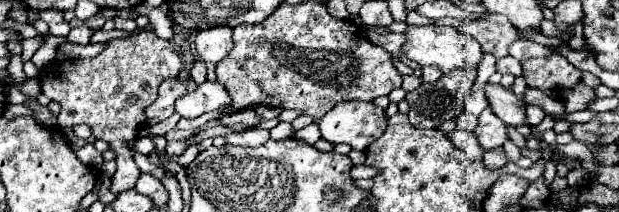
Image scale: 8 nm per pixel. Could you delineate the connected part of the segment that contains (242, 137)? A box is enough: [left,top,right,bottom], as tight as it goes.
[224,128,270,146]

